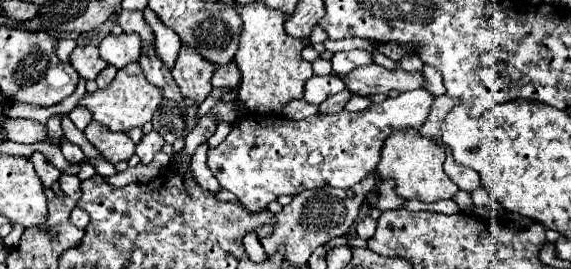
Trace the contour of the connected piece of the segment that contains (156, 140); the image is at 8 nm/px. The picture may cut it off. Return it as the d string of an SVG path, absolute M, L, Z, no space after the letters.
M152 130L150 134L146 134L146 136L140 140L140 144L138 144L138 148L136 148L136 154L140 156L140 162L142 162L142 164L150 164L152 158L154 158L154 154L156 154L162 146L164 146L164 138L162 138L156 130Z

